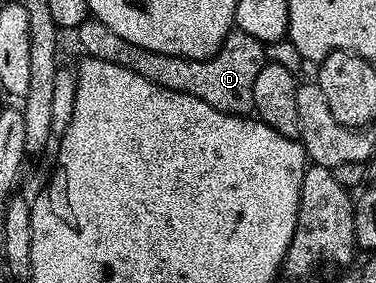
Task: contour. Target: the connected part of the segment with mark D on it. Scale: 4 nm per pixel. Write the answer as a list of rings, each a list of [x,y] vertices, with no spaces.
[[[92,16],[86,18],[82,26],[77,27],[75,37],[81,45],[82,55],[107,60],[107,64],[119,64],[119,68],[127,68],[127,72],[135,72],[135,76],[151,80],[151,84],[195,96],[203,104],[211,104],[211,108],[224,114],[249,116],[254,113],[255,76],[259,76],[267,59],[263,43],[247,32],[236,28],[230,30],[219,52],[209,58],[180,58],[139,48],[139,44],[123,40],[123,36],[111,32],[107,24]]]

